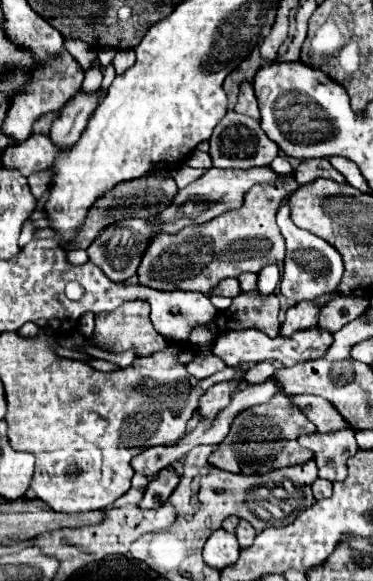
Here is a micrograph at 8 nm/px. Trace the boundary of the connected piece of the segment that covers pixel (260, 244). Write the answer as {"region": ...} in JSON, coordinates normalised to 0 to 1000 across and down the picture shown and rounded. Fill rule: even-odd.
{"region":[[[764,299],[748,306],[743,317],[684,317],[651,341],[651,355],[641,361],[603,365],[582,372],[576,379],[544,386],[544,389],[507,389],[491,392],[491,399],[458,406],[442,399],[426,399],[405,423],[394,427],[367,472],[340,485],[340,489],[378,489],[399,492],[416,499],[517,499],[517,503],[544,503],[560,506],[560,499],[587,489],[598,478],[635,478],[651,468],[694,468],[716,454],[743,454],[759,451],[759,434],[764,434],[764,413],[737,386],[737,365],[748,351],[780,337],[796,324],[796,310],[786,299]]]}

